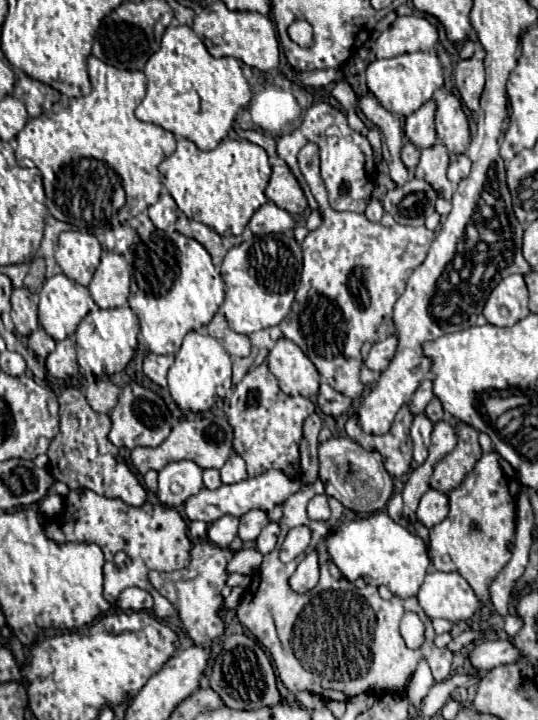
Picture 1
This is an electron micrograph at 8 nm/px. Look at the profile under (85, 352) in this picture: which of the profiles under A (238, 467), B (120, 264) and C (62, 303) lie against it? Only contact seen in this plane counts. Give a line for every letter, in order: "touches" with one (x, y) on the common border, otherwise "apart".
A: apart
B: touches (112, 307)
C: touches (83, 317)

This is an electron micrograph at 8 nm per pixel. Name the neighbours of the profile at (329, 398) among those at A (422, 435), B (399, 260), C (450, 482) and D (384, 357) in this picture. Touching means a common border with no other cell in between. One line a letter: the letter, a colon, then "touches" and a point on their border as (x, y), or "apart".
A: apart
B: touches (337, 390)
C: apart
D: apart

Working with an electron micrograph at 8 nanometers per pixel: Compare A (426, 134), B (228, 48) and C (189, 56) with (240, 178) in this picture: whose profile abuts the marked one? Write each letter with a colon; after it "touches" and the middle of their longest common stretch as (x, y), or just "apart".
A: apart
B: apart
C: touches (197, 145)

